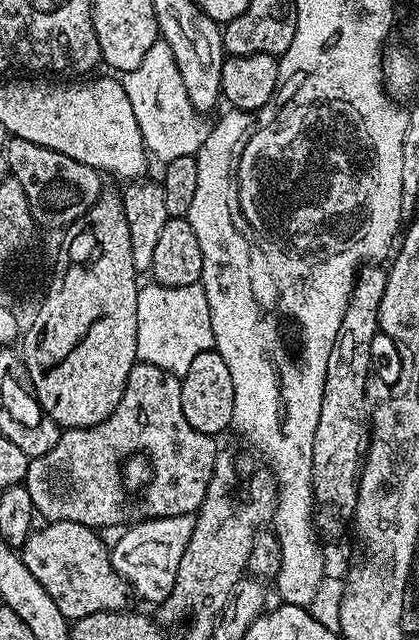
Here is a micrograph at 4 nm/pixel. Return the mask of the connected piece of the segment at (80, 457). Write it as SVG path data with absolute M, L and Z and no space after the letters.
M141 362L135 363L132 371L128 374L128 382L124 386L124 394L120 398L120 402L116 406L116 410L112 410L112 414L108 414L108 418L104 418L104 422L100 422L91 428L67 428L61 433L56 442L56 446L52 446L52 450L48 450L48 454L40 454L33 457L28 466L28 474L25 478L26 489L28 490L28 498L32 498L34 503L34 511L39 517L43 516L43 521L53 522L56 520L71 520L72 522L80 522L84 526L95 530L103 530L102 528L110 528L122 516L122 503L126 500L127 489L124 487L124 462L137 457L141 454L143 457L152 459L152 475L145 485L146 491L146 512L147 517L155 516L188 516L197 513L198 507L204 502L204 498L208 494L208 482L214 473L216 466L216 458L220 451L219 442L215 437L208 434L200 434L200 430L192 430L192 426L188 426L188 418L184 418L184 410L180 406L180 390L182 389L182 381L179 377L172 375L171 372L160 370L160 366L152 366Z

